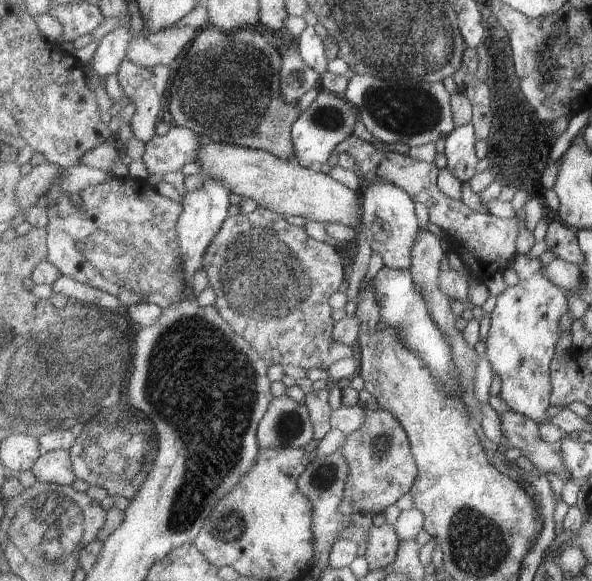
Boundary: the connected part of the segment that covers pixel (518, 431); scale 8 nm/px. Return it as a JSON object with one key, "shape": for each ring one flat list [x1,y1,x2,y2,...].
{"shape":[[513,410,500,413,500,418,509,447,519,448,541,473,555,472,564,481,573,479,561,450,543,441,539,423]]}

